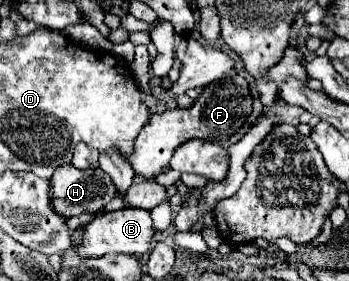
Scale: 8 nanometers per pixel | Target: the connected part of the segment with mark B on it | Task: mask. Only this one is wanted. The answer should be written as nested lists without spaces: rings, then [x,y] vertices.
[[[126,207],[120,211],[112,211],[112,213],[94,217],[86,225],[84,241],[78,249],[78,253],[82,253],[82,257],[102,257],[106,253],[134,253],[136,257],[140,257],[144,253],[150,253],[154,235],[156,235],[156,227],[152,223],[150,211]]]

